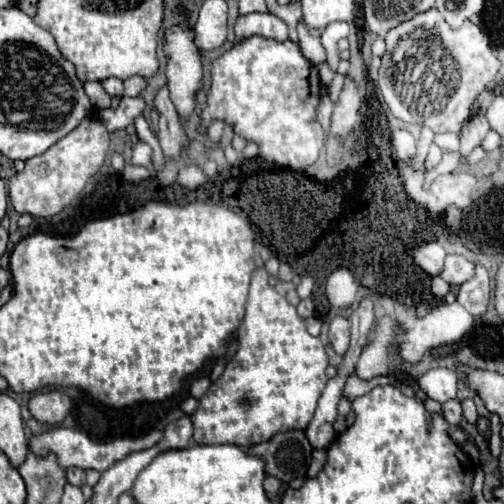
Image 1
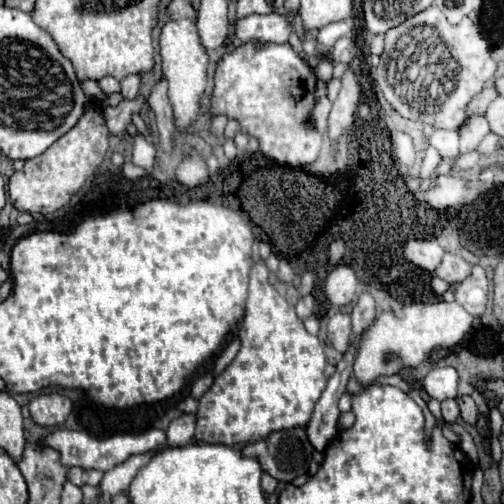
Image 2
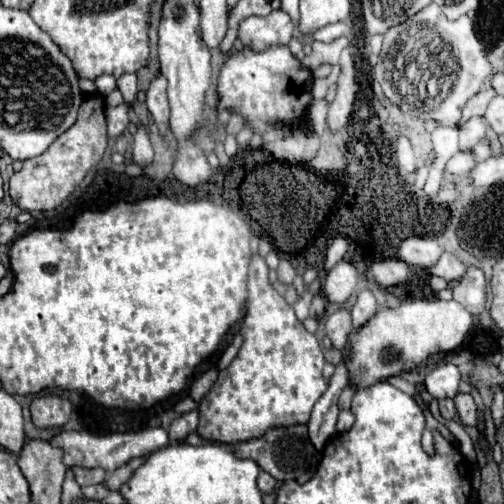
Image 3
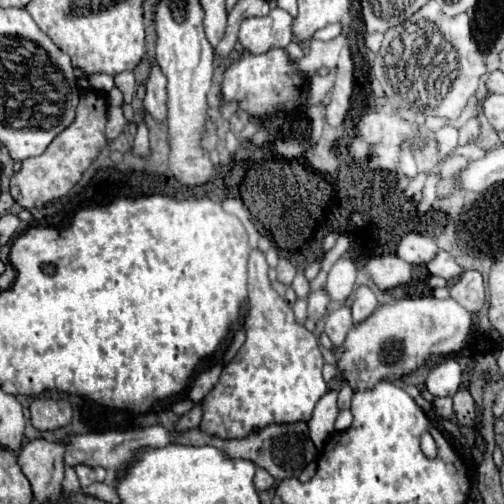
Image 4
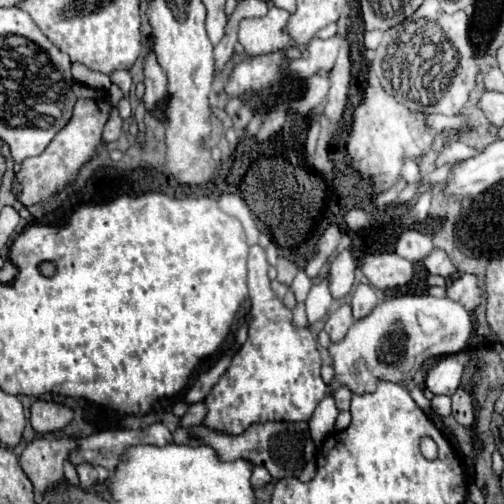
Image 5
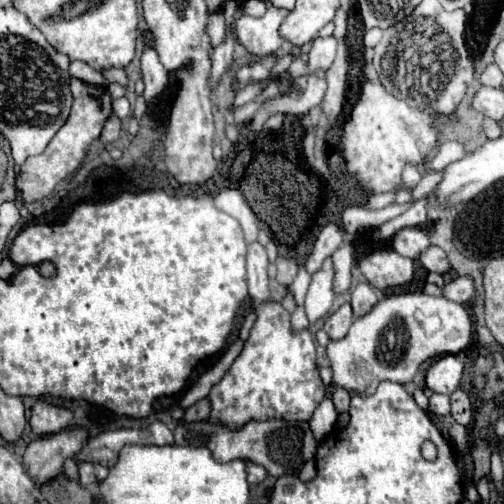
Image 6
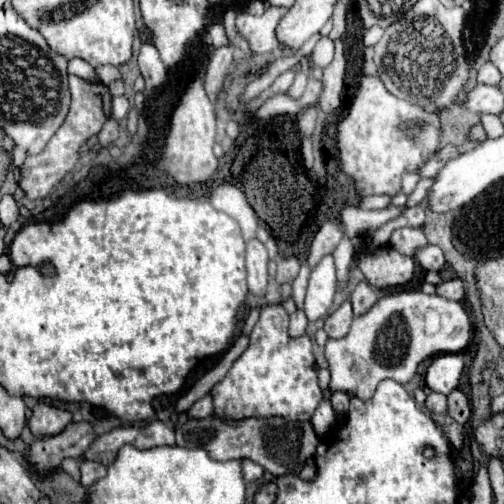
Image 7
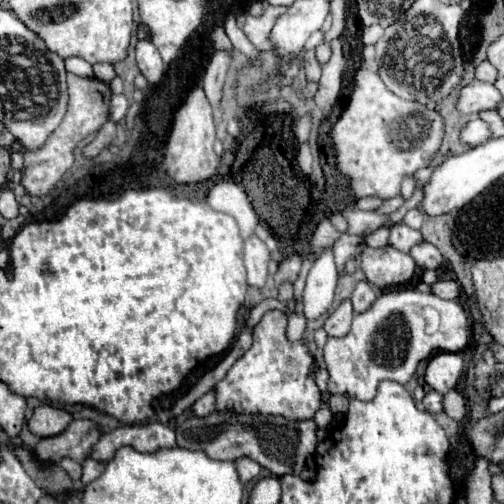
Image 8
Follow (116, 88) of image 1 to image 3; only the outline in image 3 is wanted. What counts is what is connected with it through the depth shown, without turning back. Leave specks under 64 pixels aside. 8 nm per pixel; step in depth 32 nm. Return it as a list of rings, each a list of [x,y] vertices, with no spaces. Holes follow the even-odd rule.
[[[98,76],[98,78],[94,78],[94,84],[96,84],[96,88],[98,88],[98,92],[102,92],[102,94],[108,94],[110,90],[114,90],[116,88],[116,78],[114,76]]]

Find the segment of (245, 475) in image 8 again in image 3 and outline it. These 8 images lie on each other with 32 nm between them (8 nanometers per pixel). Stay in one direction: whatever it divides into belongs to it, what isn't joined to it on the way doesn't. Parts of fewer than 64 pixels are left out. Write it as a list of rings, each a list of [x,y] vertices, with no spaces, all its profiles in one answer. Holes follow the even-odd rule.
[[[264,470],[258,472],[258,480],[256,482],[258,482],[260,492],[272,492],[276,488],[276,480],[268,472],[264,472]]]

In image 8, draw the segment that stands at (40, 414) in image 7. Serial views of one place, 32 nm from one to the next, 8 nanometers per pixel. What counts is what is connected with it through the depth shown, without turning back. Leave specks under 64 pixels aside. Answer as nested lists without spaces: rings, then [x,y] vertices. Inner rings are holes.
[[[42,404],[34,408],[32,418],[28,420],[28,430],[38,438],[48,438],[48,436],[60,434],[70,422],[72,422],[72,416],[66,410]]]

